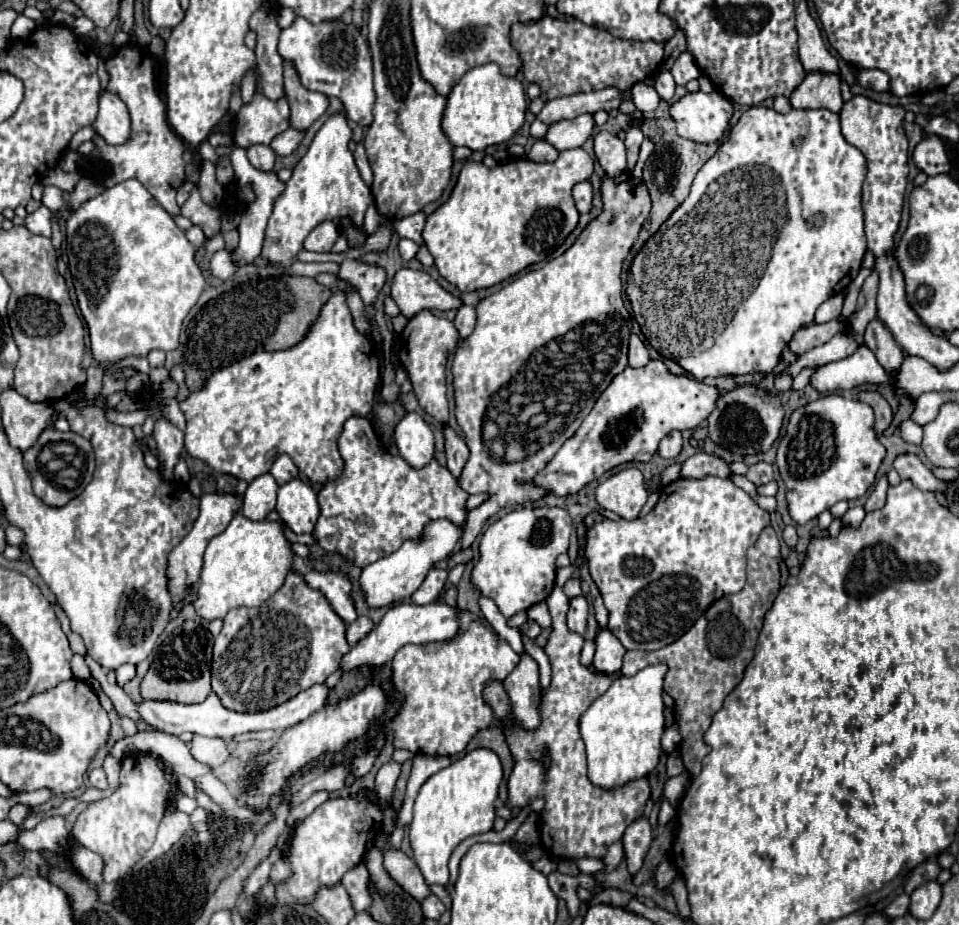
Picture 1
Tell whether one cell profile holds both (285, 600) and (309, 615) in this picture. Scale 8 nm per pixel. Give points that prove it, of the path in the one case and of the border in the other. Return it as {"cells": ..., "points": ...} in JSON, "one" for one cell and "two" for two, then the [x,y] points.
{"cells":"one","points":[[298,609]]}

